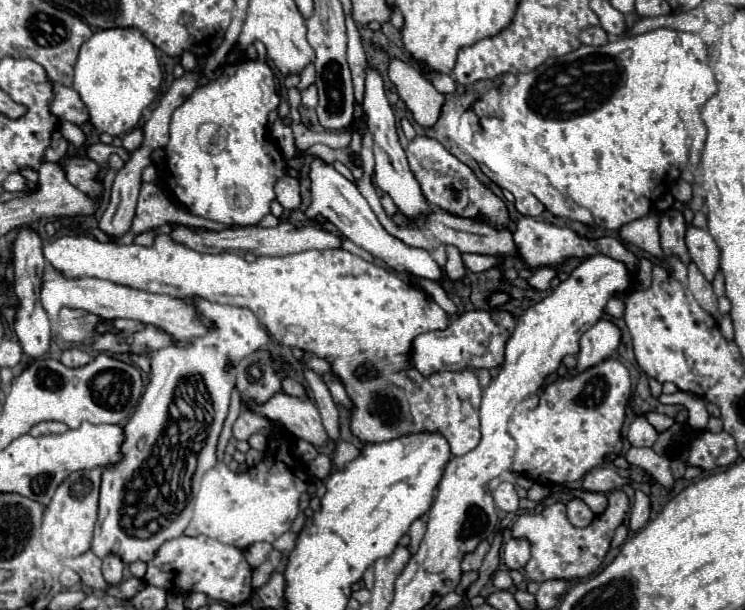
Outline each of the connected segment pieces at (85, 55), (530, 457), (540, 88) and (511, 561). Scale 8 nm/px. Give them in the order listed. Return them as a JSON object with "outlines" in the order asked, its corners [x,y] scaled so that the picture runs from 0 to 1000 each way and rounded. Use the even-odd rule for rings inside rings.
{"outlines":[[[[185,48],[129,51],[110,77],[99,110],[99,146],[121,185],[126,215],[150,225],[180,215],[191,182],[209,162],[217,136],[217,116],[209,77]]],[[[824,585],[770,615],[765,625],[757,618],[736,631],[725,648],[719,670],[693,677],[685,687],[682,707],[695,730],[690,772],[703,775],[709,785],[728,795],[781,785],[787,772],[811,759],[813,743],[835,739],[832,700],[838,693],[843,654],[846,611]]],[[[878,48],[864,57],[832,61],[808,77],[779,74],[773,84],[768,84],[762,90],[754,90],[749,97],[736,97],[733,103],[728,103],[728,110],[722,110],[711,120],[695,123],[695,136],[674,156],[671,189],[666,192],[666,208],[660,211],[660,215],[666,215],[663,218],[666,238],[677,248],[679,257],[695,261],[695,264],[717,274],[719,280],[730,284],[752,316],[768,323],[776,336],[787,339],[795,349],[797,366],[803,372],[827,379],[846,362],[867,356],[875,346],[875,313],[878,313],[878,307],[886,303],[886,297],[891,293],[891,287],[897,280],[915,280],[918,274],[923,274],[923,264],[926,264],[923,261],[923,215],[910,185],[940,182],[940,175],[958,156],[961,130],[958,130],[958,116],[953,110],[953,93],[956,93],[956,77],[948,74],[934,54],[915,54],[915,51],[905,51],[905,48]]],[[[685,884],[677,893],[677,923],[682,933],[695,933],[701,936],[711,916],[711,897],[703,884]]]]}

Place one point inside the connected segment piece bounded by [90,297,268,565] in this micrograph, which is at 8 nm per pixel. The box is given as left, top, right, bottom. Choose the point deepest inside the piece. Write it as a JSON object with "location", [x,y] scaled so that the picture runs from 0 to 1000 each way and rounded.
{"location":[196,816]}

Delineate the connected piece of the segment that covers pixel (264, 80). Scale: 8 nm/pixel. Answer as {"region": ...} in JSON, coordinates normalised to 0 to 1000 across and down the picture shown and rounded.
{"region":[[[328,97],[301,110],[301,120],[287,136],[263,146],[260,156],[234,182],[228,234],[223,238],[223,303],[252,349],[301,369],[346,369],[354,352],[362,349],[362,333],[370,326],[368,303],[384,284],[384,264],[379,264],[376,248],[354,211],[360,185],[373,179],[373,172],[376,159],[360,103]]]}

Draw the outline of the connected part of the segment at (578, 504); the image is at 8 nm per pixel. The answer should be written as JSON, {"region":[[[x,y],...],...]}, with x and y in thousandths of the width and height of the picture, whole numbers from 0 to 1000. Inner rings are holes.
{"region":[[[768,818],[762,825],[762,851],[770,864],[789,864],[797,851],[797,841],[781,818]]]}

